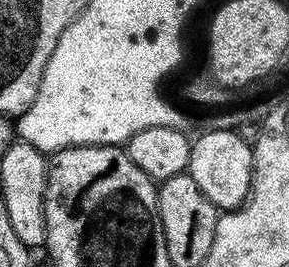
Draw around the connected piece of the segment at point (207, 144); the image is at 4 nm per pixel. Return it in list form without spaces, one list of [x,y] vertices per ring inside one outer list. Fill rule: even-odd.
[[[213,129],[191,144],[191,159],[187,170],[189,177],[199,183],[199,191],[216,205],[218,210],[240,209],[249,198],[251,162],[253,151],[250,142],[243,140],[240,132]]]

